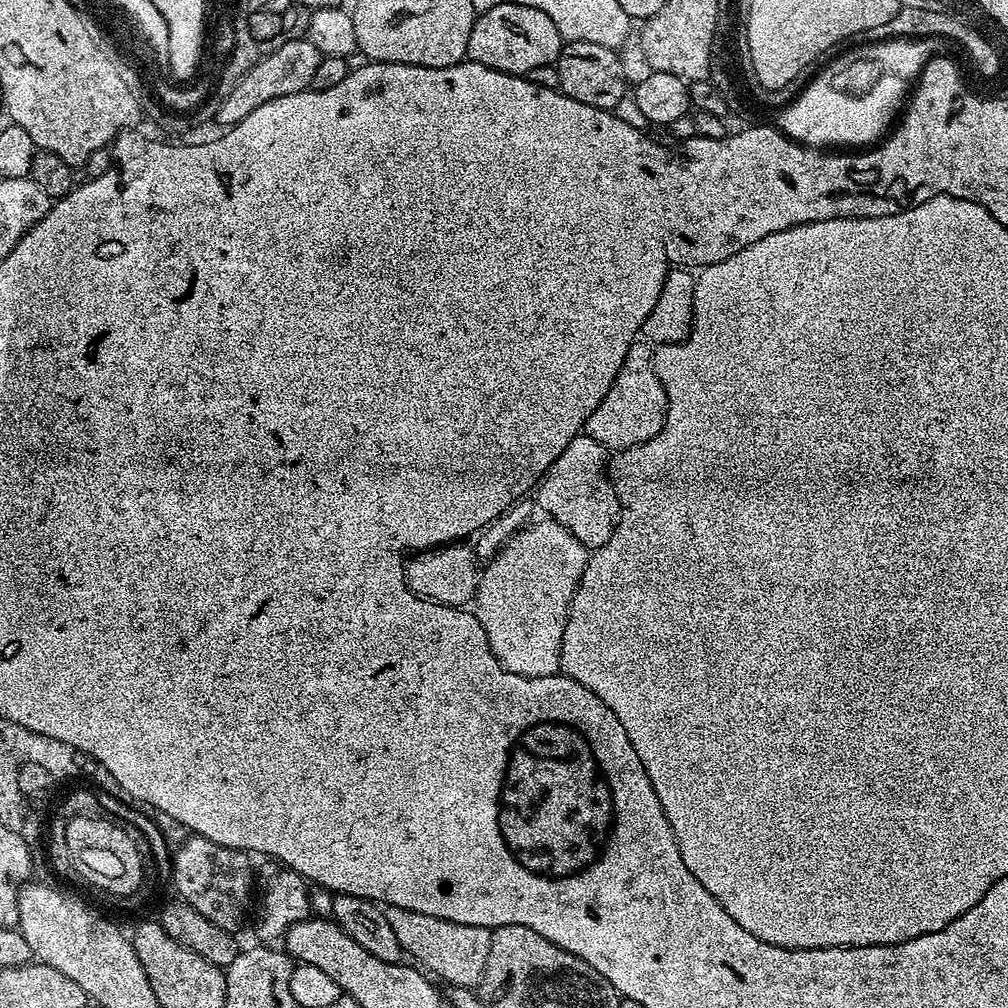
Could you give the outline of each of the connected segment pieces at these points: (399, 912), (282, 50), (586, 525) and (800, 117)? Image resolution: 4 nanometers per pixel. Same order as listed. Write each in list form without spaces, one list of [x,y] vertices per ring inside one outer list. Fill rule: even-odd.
[[[388,908],[387,914],[390,926],[398,934],[401,949],[407,955],[409,952],[413,956],[411,959],[425,973],[441,976],[455,989],[472,990],[483,981],[492,958],[493,929],[462,926],[458,922],[446,922],[446,918],[434,918],[405,908]]]
[[[301,38],[286,42],[282,46],[278,46],[278,50],[274,50],[274,54],[268,54],[268,57],[268,61],[256,68],[248,79],[244,80],[244,84],[235,87],[231,91],[231,97],[222,101],[215,109],[215,123],[225,126],[237,124],[242,122],[242,118],[246,118],[246,114],[258,110],[258,106],[266,106],[266,102],[274,102],[274,98],[286,98],[290,94],[307,92],[312,88],[321,53],[309,39]]]
[[[585,434],[578,435],[562,452],[535,489],[534,497],[547,515],[561,524],[578,542],[595,550],[610,542],[622,515],[622,505],[608,476],[610,452],[601,442]]]
[[[891,38],[842,53],[833,64],[813,75],[791,103],[784,105],[781,116],[774,120],[775,127],[788,139],[805,146],[868,146],[879,141],[901,115],[910,89],[928,61],[937,55],[935,42],[932,38]]]

